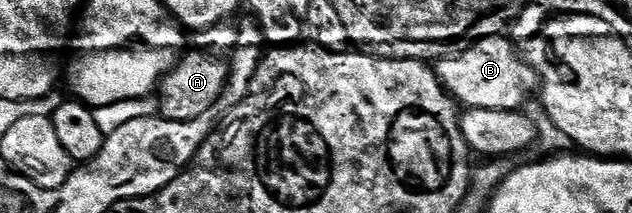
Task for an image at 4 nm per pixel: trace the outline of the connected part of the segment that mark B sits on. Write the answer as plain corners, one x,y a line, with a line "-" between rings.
505,35
489,36
472,44
468,50
464,50
458,56
448,56
444,60
437,61
436,71
439,80
442,81
443,88
454,97
459,105
466,108
517,112
528,99
528,93
526,93
527,65
524,63
513,39
507,38

